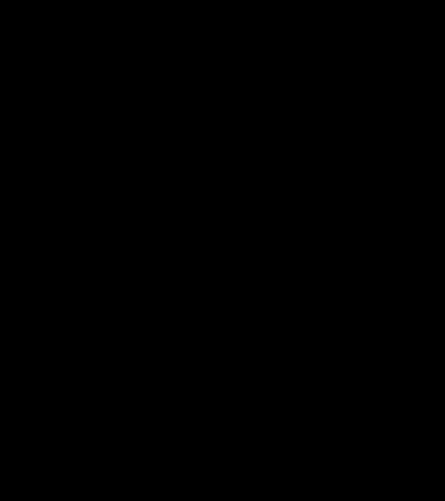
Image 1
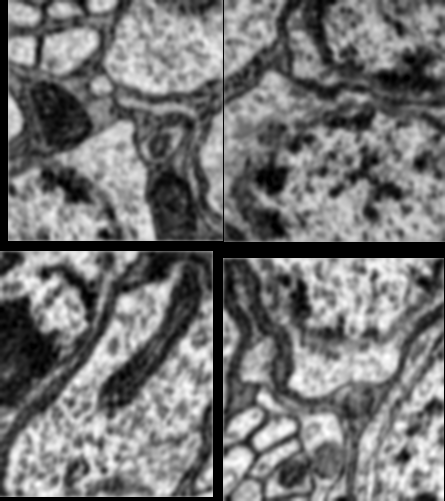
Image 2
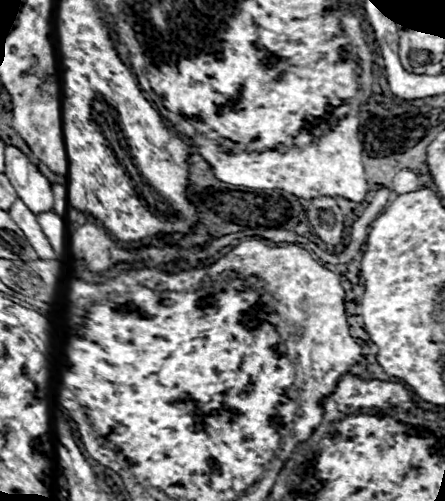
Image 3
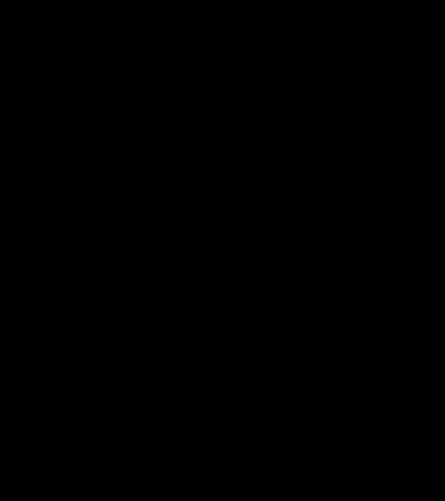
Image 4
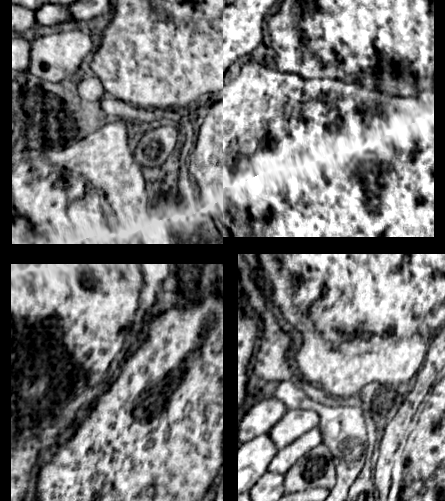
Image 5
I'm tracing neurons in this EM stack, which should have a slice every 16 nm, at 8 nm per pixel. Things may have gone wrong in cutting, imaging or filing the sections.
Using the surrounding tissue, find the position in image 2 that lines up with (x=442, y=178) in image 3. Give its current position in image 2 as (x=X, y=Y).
(x=82, y=52)

